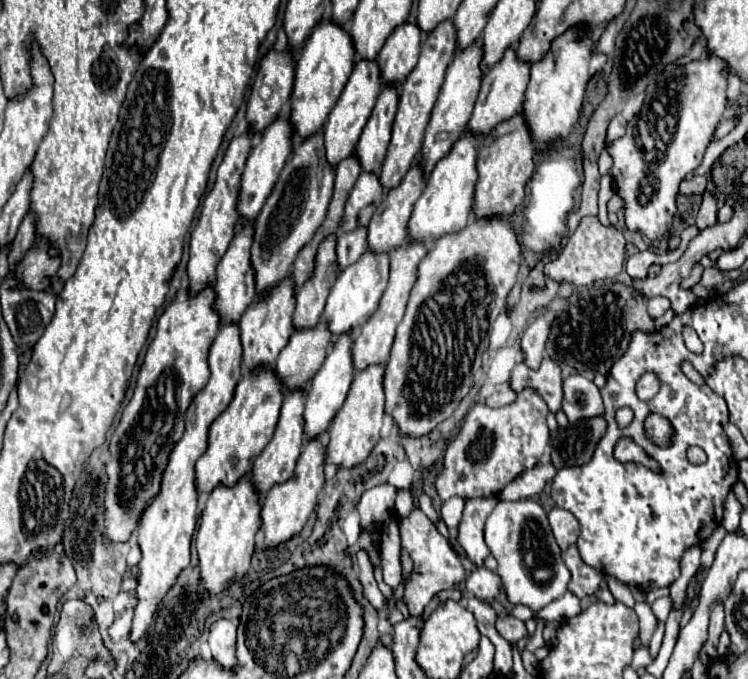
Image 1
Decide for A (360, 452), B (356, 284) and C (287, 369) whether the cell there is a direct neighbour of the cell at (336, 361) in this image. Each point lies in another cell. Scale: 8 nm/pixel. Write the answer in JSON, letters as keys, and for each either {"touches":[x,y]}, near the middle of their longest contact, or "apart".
{"A":{"touches":[342,403]},"B":{"touches":[344,333]},"C":{"touches":[321,364]}}

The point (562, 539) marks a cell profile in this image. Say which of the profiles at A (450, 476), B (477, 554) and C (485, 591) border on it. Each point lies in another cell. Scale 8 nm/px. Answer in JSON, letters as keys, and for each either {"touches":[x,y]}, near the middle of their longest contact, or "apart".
{"A":"apart","B":"apart","C":"apart"}

